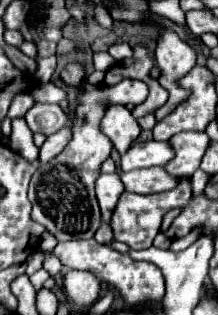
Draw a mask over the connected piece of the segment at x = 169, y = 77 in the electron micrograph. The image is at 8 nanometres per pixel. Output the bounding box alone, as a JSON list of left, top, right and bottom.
[154,28,196,120]

